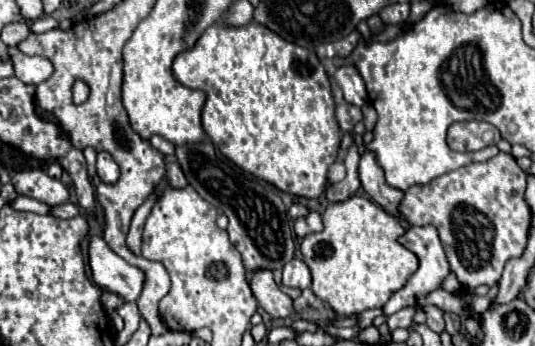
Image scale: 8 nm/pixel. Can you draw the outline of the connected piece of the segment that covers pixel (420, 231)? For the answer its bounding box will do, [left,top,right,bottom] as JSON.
[382,225,450,317]

